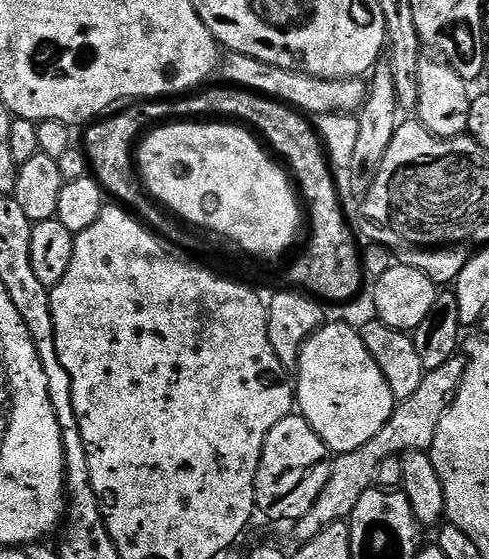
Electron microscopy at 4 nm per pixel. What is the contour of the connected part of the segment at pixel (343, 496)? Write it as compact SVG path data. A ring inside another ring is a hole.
M457 355L448 358L444 366L436 366L436 370L428 372L422 379L419 388L412 394L412 398L401 401L395 407L392 418L388 418L384 430L380 430L380 434L376 434L372 442L364 442L360 450L341 453L331 463L330 477L324 490L320 490L320 498L316 498L312 510L308 510L308 514L304 514L304 518L297 521L299 541L311 540L329 524L336 524L349 518L356 502L360 502L360 494L375 487L376 470L380 462L384 462L384 458L401 456L403 452L408 451L429 453L432 442L436 438L436 430L440 427L440 418L444 418L444 414L452 406L460 390L460 382L464 378L466 365L465 359Z

